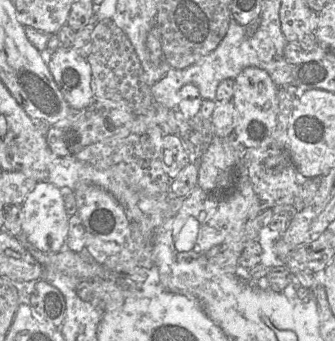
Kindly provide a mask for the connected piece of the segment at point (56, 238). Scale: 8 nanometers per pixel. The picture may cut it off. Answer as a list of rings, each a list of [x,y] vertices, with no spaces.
[[[38,181],[25,198],[22,207],[22,234],[30,244],[44,253],[58,253],[66,248],[69,216],[64,205],[64,194],[60,188],[49,181]]]

